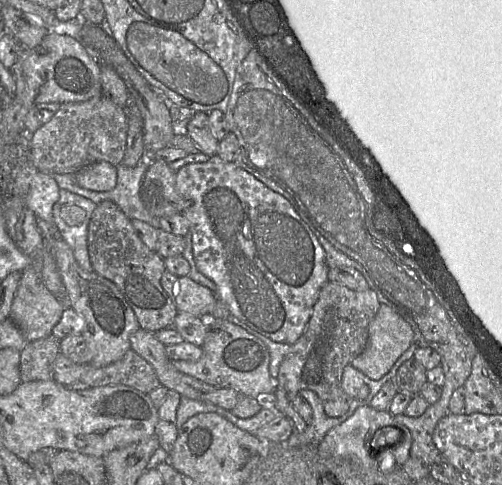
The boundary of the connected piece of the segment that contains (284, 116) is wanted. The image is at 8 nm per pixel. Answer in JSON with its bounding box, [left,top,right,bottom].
[224,49,476,467]

